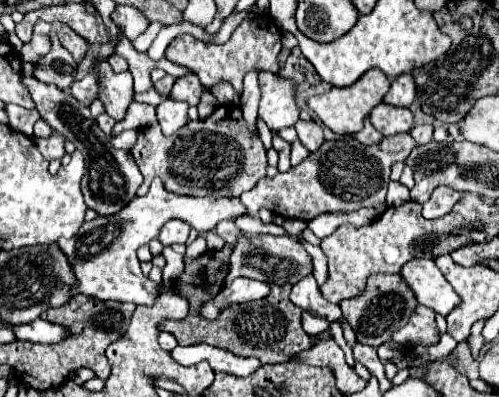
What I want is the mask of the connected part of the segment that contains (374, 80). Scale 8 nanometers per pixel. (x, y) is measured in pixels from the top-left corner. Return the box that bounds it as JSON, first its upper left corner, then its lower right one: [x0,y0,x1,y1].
[307,70,391,136]

